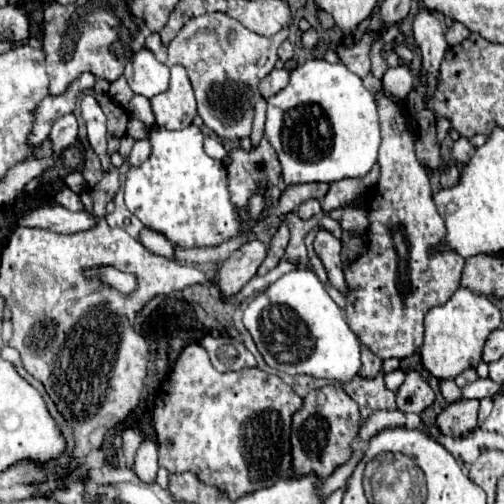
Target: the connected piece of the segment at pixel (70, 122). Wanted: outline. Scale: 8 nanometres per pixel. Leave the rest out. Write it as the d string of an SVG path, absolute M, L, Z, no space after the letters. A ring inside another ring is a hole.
M66 114L60 116L54 126L52 126L52 142L54 142L54 150L56 154L60 154L64 148L68 148L70 144L74 144L74 140L78 138L78 122L74 118L74 114Z

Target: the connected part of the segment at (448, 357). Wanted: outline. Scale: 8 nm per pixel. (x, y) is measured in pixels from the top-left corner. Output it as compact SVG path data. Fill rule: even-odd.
M460 286L446 304L432 308L424 320L424 344L420 346L424 368L442 378L456 378L466 368L476 368L482 358L482 348L488 334L500 328L502 318L498 306L484 294L474 294L472 290Z

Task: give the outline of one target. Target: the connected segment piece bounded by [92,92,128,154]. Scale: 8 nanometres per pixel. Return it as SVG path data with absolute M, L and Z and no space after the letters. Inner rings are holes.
M96 94L93 96L100 102L106 118L108 118L108 154L114 154L118 150L118 144L122 136L126 134L126 124L128 124L128 112L116 104L107 94Z

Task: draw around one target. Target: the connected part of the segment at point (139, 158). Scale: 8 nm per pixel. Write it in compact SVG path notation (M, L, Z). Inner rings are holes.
M148 140L134 142L134 148L132 148L130 156L128 156L130 166L140 166L148 158L148 154L150 154L150 142Z

